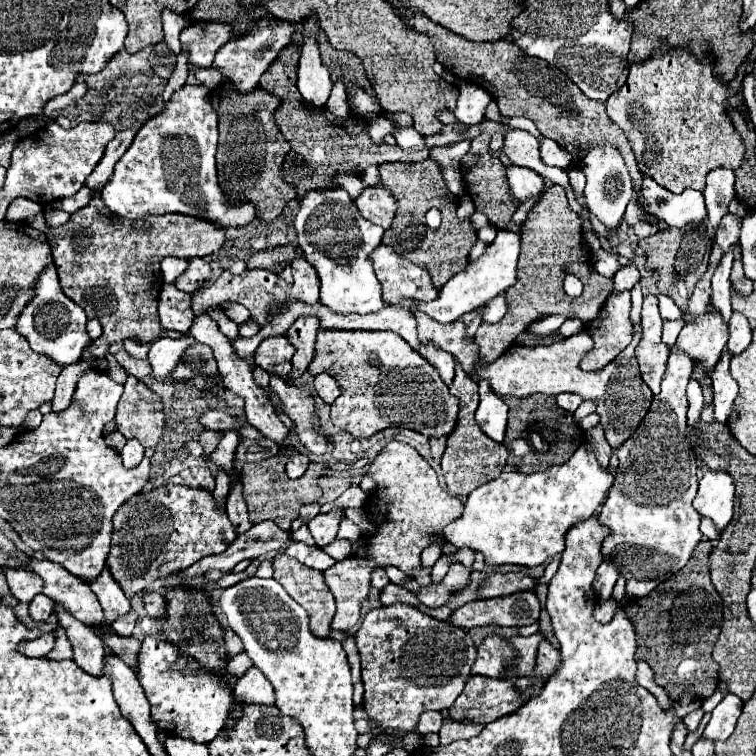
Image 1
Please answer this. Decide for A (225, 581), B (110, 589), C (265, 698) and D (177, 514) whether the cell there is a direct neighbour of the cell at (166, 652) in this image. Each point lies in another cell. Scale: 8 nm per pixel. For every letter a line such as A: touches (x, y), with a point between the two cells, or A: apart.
A: apart
B: apart
C: touches (231, 692)
D: apart

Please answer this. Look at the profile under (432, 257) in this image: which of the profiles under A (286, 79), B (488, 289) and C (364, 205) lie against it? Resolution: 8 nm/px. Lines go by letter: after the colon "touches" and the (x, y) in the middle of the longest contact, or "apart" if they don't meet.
A: touches (403, 161)
B: touches (454, 276)
C: touches (395, 203)

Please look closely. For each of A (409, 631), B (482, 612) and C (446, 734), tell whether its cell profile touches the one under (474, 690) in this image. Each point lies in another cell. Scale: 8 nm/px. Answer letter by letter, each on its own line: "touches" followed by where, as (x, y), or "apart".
A: touches (458, 694)
B: apart
C: touches (464, 722)

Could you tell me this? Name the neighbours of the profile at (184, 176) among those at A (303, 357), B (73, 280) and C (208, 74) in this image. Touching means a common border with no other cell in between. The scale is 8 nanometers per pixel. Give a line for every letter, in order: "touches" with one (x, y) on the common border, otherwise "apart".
A: apart
B: touches (156, 215)
C: touches (205, 86)

